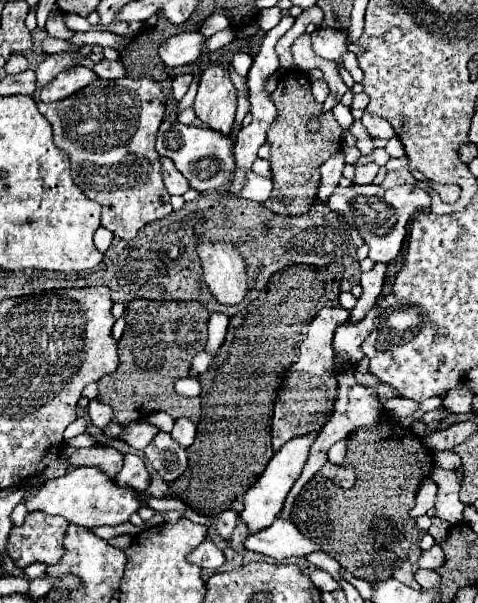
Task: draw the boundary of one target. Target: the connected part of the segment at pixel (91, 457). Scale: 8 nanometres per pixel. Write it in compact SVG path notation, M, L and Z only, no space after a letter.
M92 446L92 448L80 448L76 450L70 458L68 464L78 468L78 466L94 466L100 468L108 478L114 478L116 472L120 472L124 456L116 448L106 448L106 446Z

